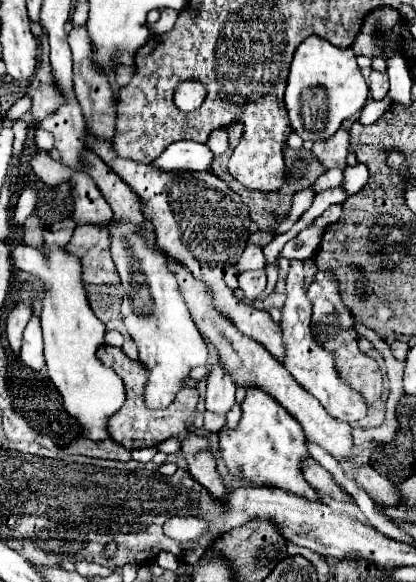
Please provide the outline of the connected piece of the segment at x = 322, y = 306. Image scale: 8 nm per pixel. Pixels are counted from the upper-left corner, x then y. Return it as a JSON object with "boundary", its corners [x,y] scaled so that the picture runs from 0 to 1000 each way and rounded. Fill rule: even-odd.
{"boundary":[[[760,467],[740,495],[740,512],[750,512],[755,522],[750,574],[760,588],[784,601],[803,605],[808,632],[822,643],[822,653],[832,653],[846,668],[868,675],[882,692],[909,689],[918,677],[918,644],[909,622],[861,601],[861,574],[851,567],[851,546],[817,512],[808,474],[798,467]]]}

